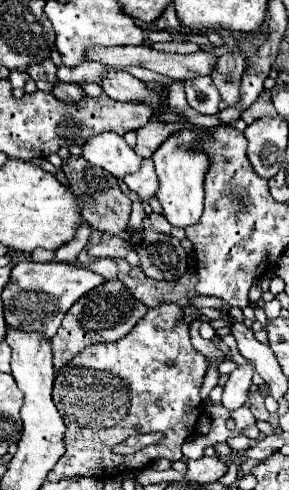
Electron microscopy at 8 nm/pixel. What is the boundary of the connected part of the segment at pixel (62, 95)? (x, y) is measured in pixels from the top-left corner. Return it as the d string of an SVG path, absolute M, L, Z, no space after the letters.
M57 82L55 84L55 90L53 90L53 94L59 98L59 100L63 100L63 102L67 102L67 104L77 104L77 102L81 102L83 100L83 88L79 86L79 84L65 84L65 82Z

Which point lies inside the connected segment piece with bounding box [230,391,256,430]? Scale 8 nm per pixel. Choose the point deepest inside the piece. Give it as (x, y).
(242, 417)

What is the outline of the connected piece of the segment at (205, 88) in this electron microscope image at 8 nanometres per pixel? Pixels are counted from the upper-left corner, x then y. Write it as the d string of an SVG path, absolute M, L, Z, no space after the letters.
M197 76L185 82L185 94L187 102L193 110L201 114L217 114L219 112L219 92L209 76Z

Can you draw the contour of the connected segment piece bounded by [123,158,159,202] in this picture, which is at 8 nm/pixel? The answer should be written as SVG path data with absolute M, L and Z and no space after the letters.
M151 158L143 160L143 164L137 172L123 176L123 182L127 184L127 188L131 192L135 192L137 196L141 196L147 202L151 196L155 196L157 186L159 186L157 174L155 174L155 168L153 168L153 160Z

